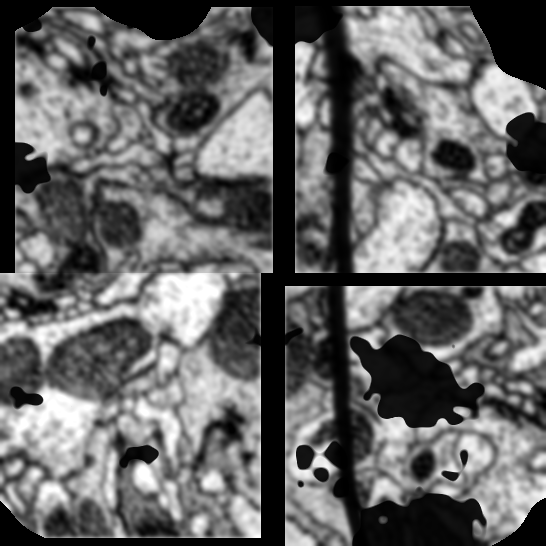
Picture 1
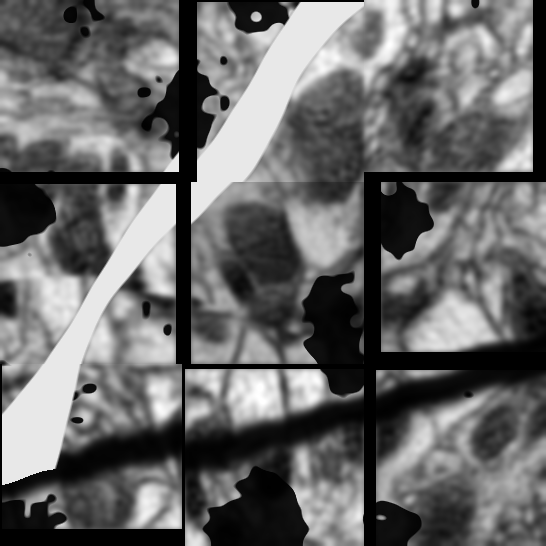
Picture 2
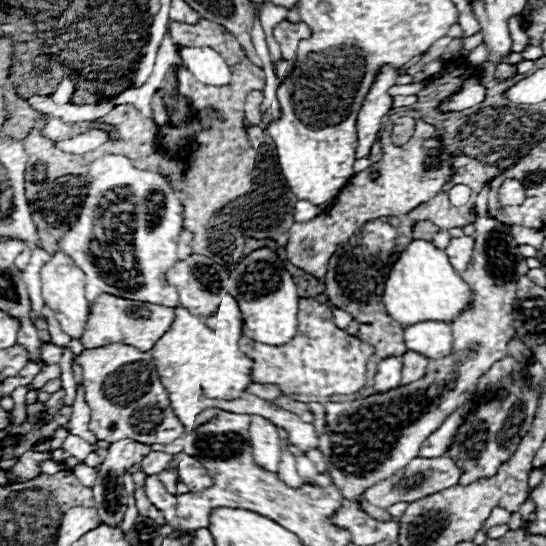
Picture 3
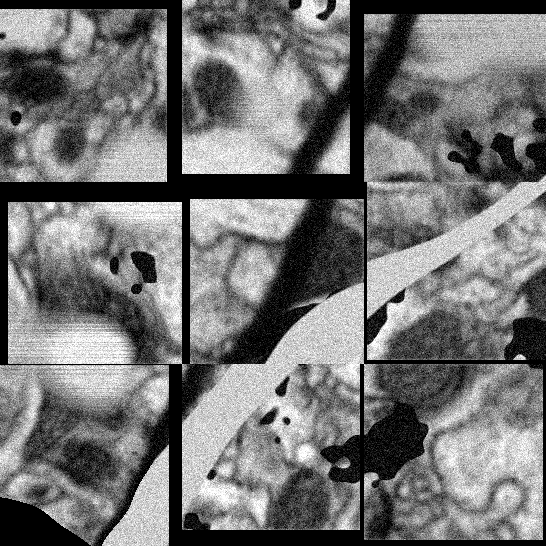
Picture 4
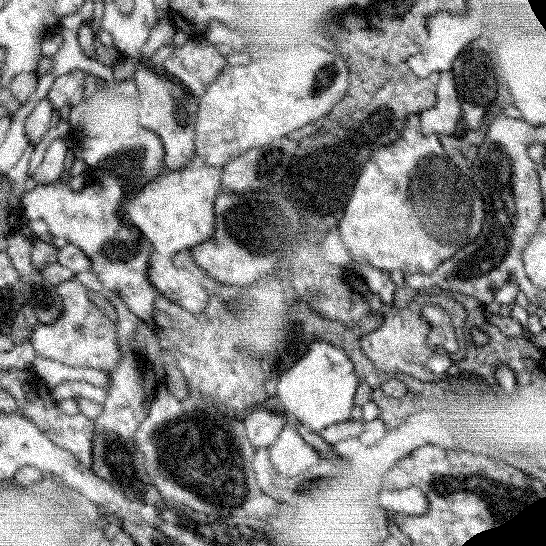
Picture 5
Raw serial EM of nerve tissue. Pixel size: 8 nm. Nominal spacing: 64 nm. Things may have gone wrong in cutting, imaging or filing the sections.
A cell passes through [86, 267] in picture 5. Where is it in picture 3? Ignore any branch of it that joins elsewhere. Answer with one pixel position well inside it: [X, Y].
[123, 455]

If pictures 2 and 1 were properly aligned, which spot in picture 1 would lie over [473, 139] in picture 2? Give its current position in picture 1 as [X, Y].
[63, 207]

